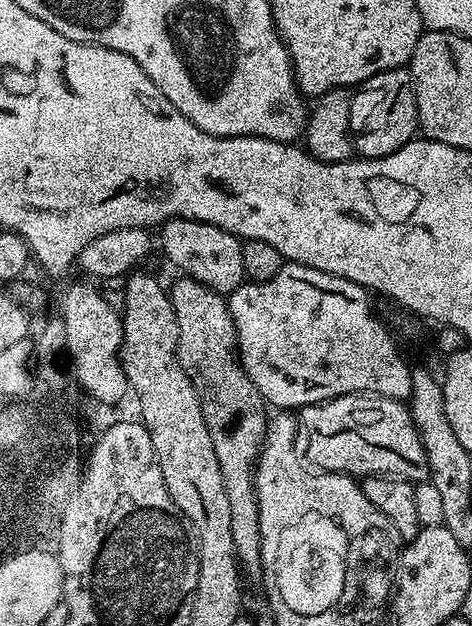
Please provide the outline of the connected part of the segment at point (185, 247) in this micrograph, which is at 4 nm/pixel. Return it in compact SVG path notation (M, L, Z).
M170 218L163 223L158 234L158 245L159 242L163 245L168 260L179 269L180 275L197 280L224 296L230 296L234 290L243 285L245 281L241 264L243 242L237 235L225 232L213 224L188 218Z

